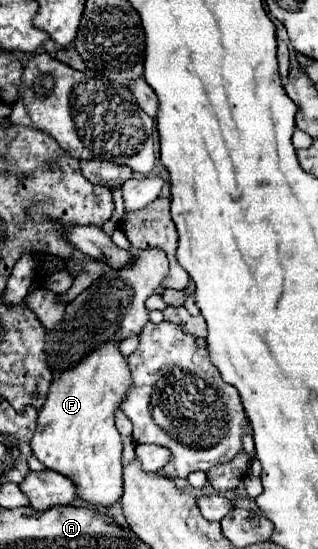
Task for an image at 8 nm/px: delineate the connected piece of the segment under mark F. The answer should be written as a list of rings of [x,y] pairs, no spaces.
[[[103,344],[103,348],[97,348],[91,352],[91,356],[85,356],[75,368],[67,368],[67,372],[59,372],[57,378],[53,378],[49,396],[39,410],[37,430],[31,438],[33,454],[39,458],[39,462],[45,464],[45,468],[55,470],[67,478],[71,478],[77,484],[79,498],[87,500],[89,504],[99,506],[111,506],[119,500],[123,494],[123,480],[121,480],[121,452],[123,452],[123,438],[115,428],[115,410],[123,402],[123,396],[131,390],[131,372],[127,368],[127,356],[121,354],[119,344]]]

